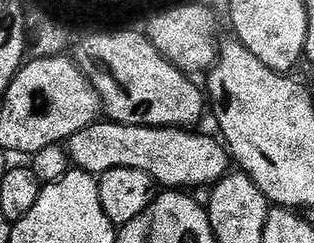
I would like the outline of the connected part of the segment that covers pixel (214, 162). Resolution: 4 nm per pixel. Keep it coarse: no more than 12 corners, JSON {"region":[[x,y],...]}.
{"region":[[98,119],[69,137],[85,173],[197,191],[231,169],[216,136]]}

